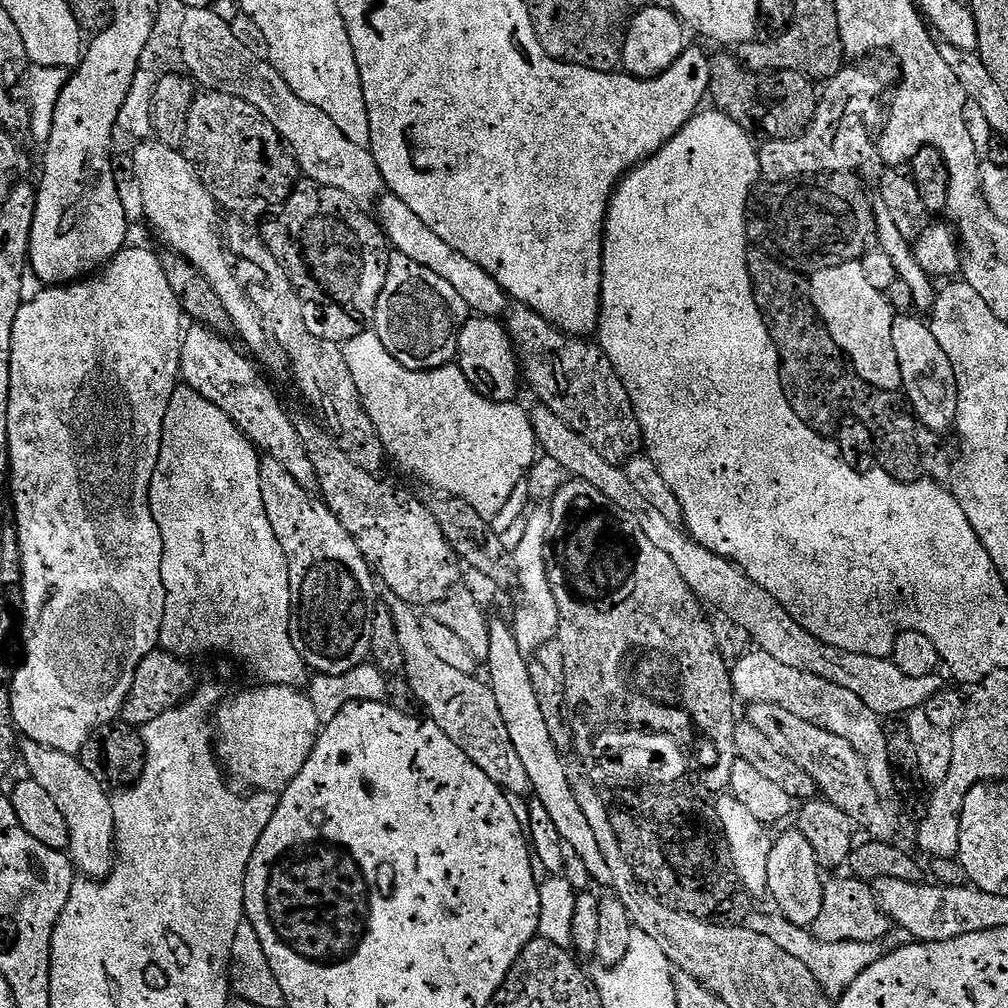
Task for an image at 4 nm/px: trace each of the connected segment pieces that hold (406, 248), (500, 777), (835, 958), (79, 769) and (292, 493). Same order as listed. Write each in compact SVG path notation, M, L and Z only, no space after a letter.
M391 194L381 195L379 204L378 223L388 237L389 245L399 255L418 262L420 266L426 266L426 270L434 270L438 278L446 278L446 282L450 282L450 286L454 286L454 290L462 294L473 313L500 318L509 311L510 297L502 285L485 268L478 266L478 262L470 262L466 254L458 254L454 246L446 246L446 242L442 242L442 238L438 238L438 234L434 234L434 230L430 230L430 226L426 226L426 222L422 222L422 218L414 214L414 210L410 210L410 206L406 206L397 196Z
M391 594L385 595L383 607L391 611L392 621L396 624L398 642L404 655L403 675L408 676L412 692L424 703L427 715L464 751L466 758L503 788L509 797L527 797L532 792L532 783L510 742L506 722L502 722L502 710L494 702L491 687L483 679L476 680L473 674L462 674L462 670L453 670L447 662L442 662L430 646L426 646L426 637L422 634L421 617L415 616L413 605L406 604Z
M753 911L747 917L747 919L749 918L746 920L747 928L754 930L754 934L762 934L762 938L770 938L770 942L774 942L774 946L786 950L786 954L792 955L793 958L798 958L798 962L802 962L802 966L806 966L806 970L810 970L810 974L814 974L818 986L822 986L822 990L829 998L838 998L842 994L846 994L846 990L850 990L850 986L854 986L854 978L858 978L858 974L862 974L862 970L870 970L870 966L874 966L874 962L878 962L884 957L885 949L879 943L822 942L811 930L802 926L794 926L794 922L790 922L786 917L780 915L779 911L771 911L756 913Z
M21 739L18 752L22 757L22 764L24 760L28 767L27 775L34 782L38 782L38 786L45 788L46 794L50 794L50 799L62 813L68 831L66 851L73 869L81 877L103 880L112 872L112 866L116 863L116 823L109 789L100 784L98 778L94 778L94 774L90 774L90 770L86 770L86 766L82 766L76 756L62 750L44 747L33 740Z
M271 458L261 459L260 477L264 480L262 502L266 506L270 526L274 526L274 534L288 559L288 569L292 571L290 638L294 638L298 654L302 654L304 663L313 673L325 676L346 674L346 670L354 670L354 666L365 663L372 655L372 622L377 611L372 601L376 596L377 584L374 573L352 535L341 526L328 505L323 499L316 497L315 500L313 493L303 488L292 477L290 470L282 466L282 462Z

